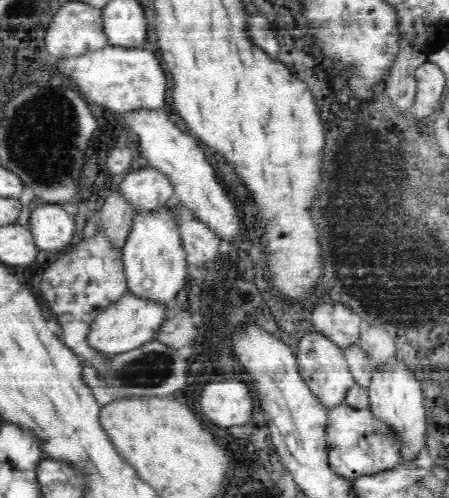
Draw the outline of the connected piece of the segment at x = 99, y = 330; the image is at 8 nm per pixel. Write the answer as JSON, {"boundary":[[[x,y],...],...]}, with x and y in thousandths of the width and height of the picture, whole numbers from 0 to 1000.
{"boundary":[[[281,588],[263,608],[241,616],[227,633],[218,633],[192,675],[196,703],[209,705],[225,719],[252,717],[312,699],[345,683],[365,637],[365,616],[343,608],[312,606],[312,600]]]}

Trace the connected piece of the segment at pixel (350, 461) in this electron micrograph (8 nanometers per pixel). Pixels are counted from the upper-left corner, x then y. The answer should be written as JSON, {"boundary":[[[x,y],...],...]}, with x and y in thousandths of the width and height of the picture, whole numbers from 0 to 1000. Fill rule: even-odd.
{"boundary":[[[773,811],[728,827],[724,890],[733,940],[771,964],[886,938],[886,886],[860,853],[837,845],[826,825],[793,823]]]}

